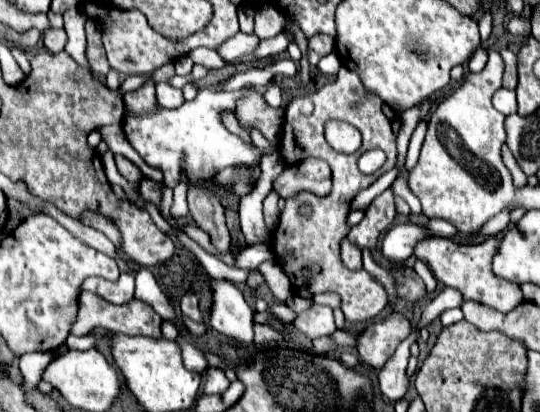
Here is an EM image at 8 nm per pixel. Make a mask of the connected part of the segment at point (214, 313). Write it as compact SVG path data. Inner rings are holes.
M208 279L212 287L212 309L210 309L210 325L240 343L252 343L252 309L246 303L242 291L224 279Z

